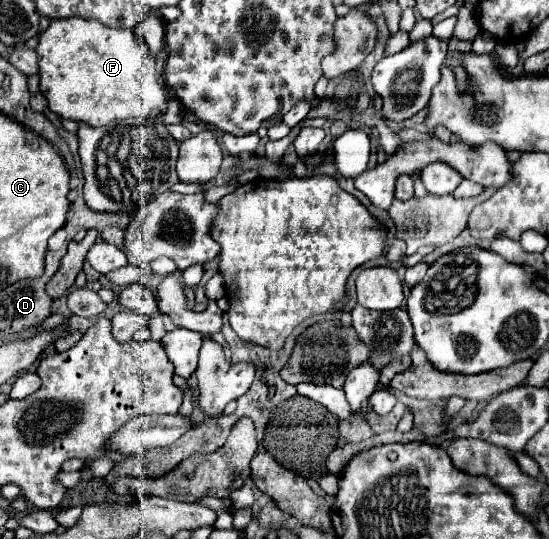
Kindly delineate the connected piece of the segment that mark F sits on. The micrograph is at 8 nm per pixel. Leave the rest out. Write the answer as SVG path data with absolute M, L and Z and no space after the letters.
M52 20L36 46L40 56L40 92L60 118L86 122L94 128L124 118L158 118L166 112L164 82L154 70L154 58L138 42L134 30L110 28L98 20Z

